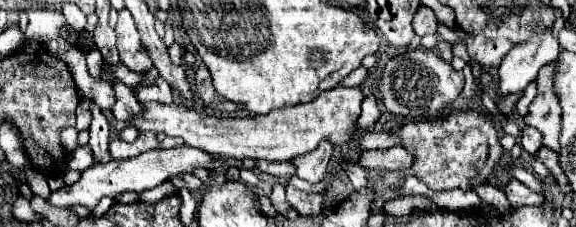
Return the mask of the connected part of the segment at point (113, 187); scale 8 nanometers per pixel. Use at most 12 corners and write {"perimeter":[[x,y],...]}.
{"perimeter":[[195,147],[95,165],[47,203],[89,211],[103,197],[147,191],[213,157]]}

